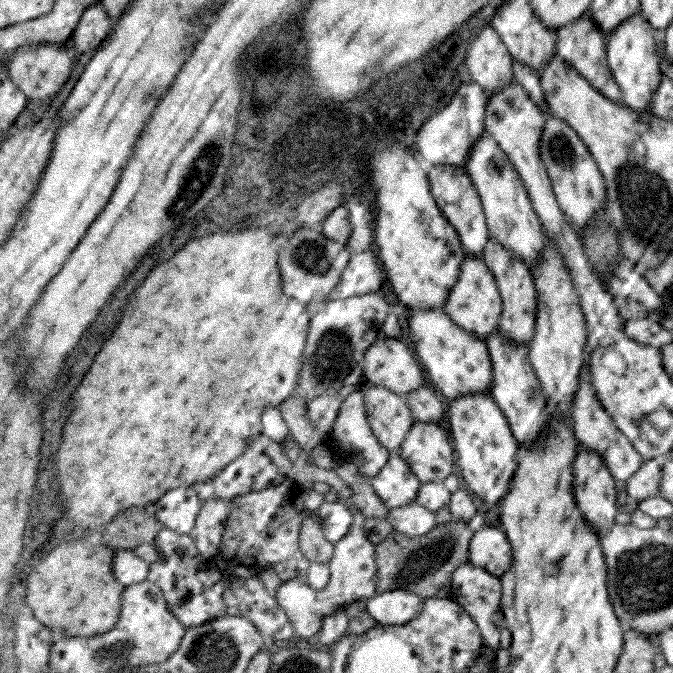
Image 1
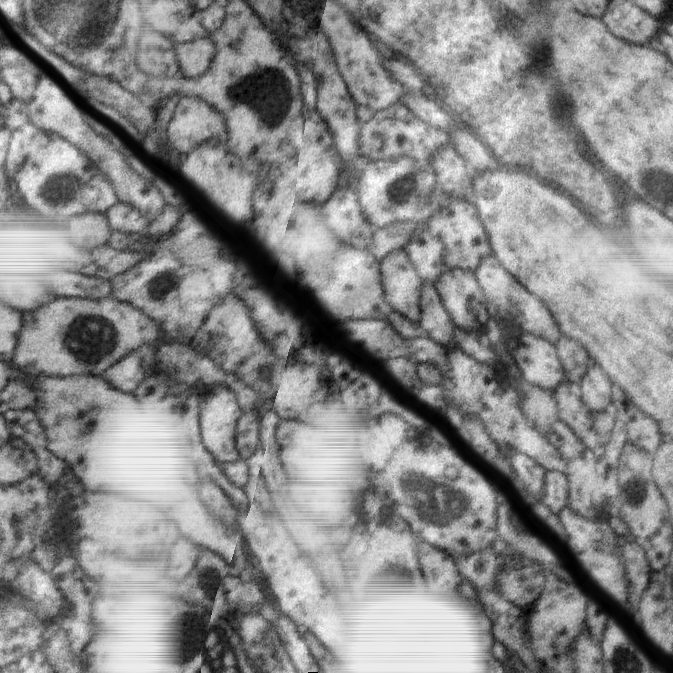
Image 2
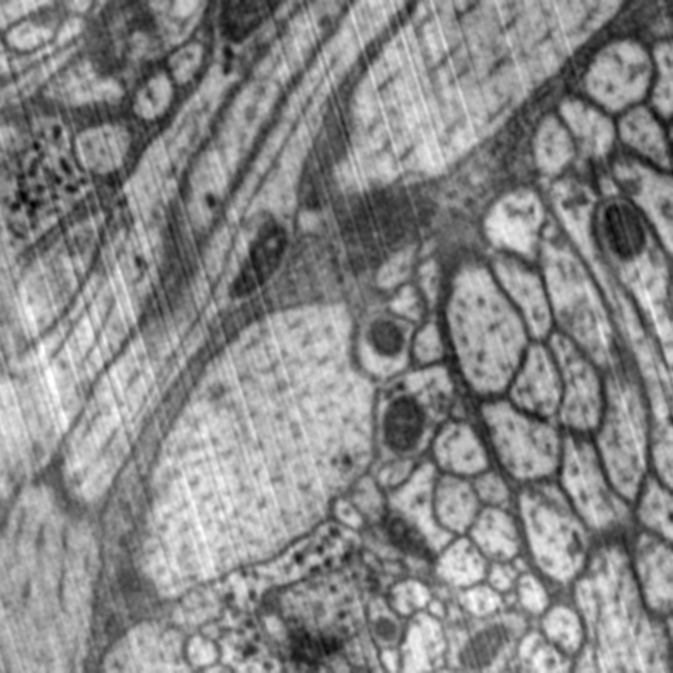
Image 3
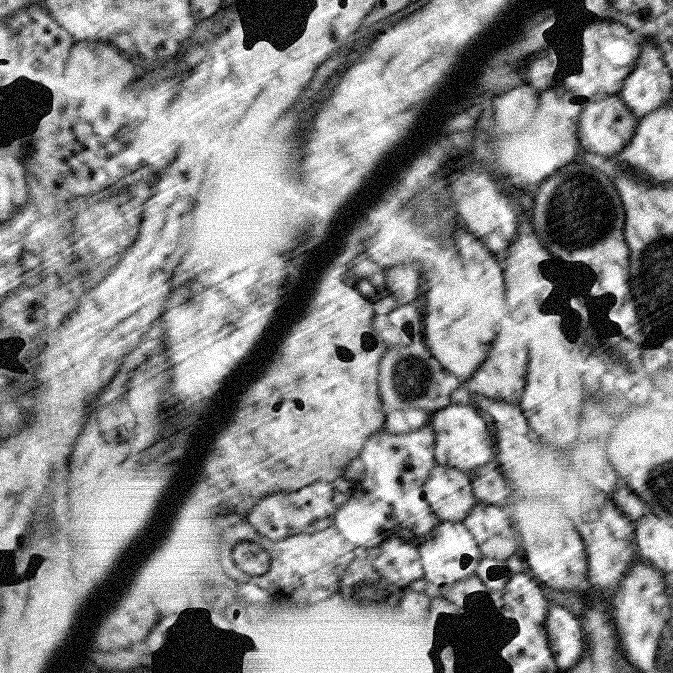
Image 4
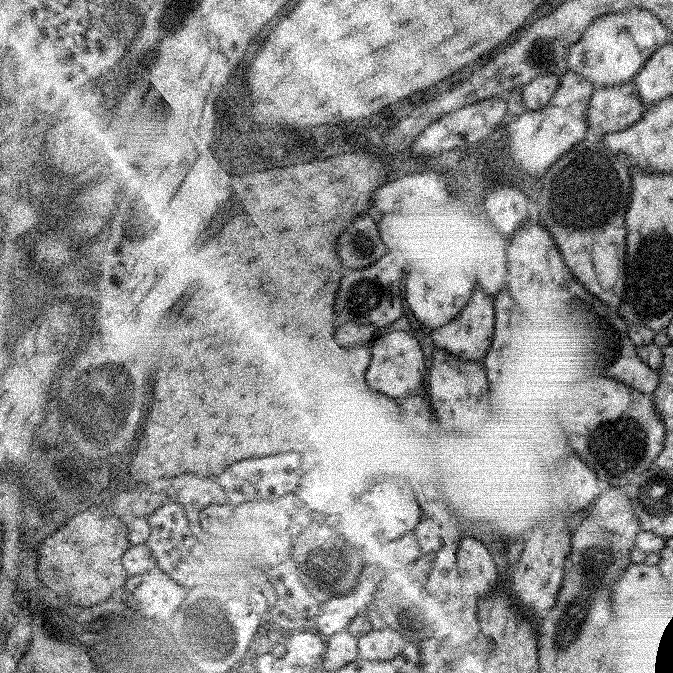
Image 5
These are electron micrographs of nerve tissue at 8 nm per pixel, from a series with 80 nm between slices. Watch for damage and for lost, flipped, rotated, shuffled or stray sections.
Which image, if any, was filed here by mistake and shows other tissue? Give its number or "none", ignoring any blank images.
2

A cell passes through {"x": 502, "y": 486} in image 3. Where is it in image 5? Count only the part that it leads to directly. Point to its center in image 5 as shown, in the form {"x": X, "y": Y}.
{"x": 415, "y": 415}

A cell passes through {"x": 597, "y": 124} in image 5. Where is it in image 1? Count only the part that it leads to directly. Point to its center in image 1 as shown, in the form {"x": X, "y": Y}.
{"x": 582, "y": 44}

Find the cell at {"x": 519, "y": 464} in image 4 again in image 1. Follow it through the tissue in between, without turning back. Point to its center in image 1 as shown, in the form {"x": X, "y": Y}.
{"x": 459, "y": 364}

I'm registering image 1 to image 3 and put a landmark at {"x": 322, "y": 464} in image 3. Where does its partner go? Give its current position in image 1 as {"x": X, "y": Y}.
{"x": 258, "y": 385}

